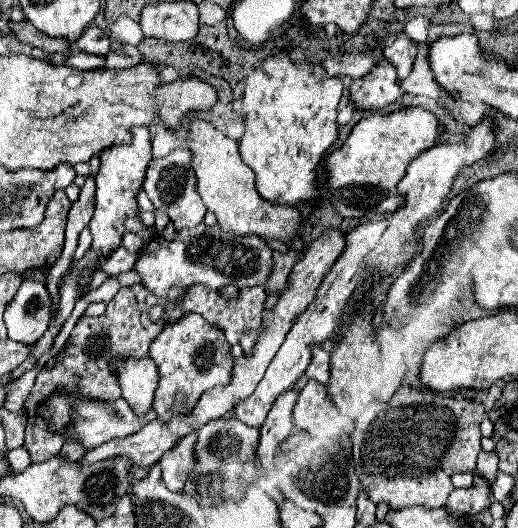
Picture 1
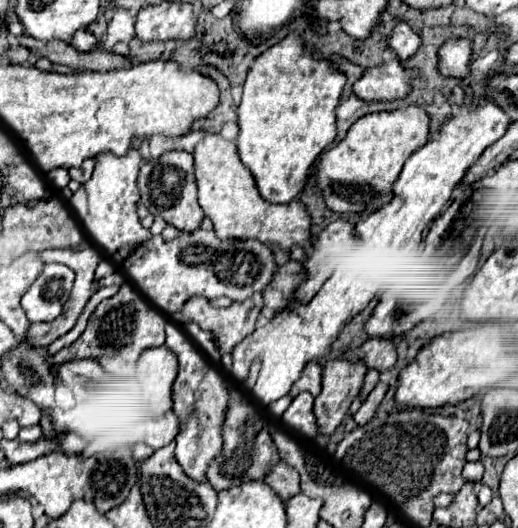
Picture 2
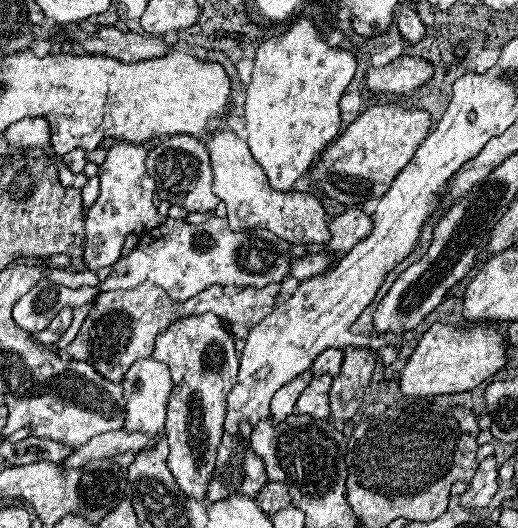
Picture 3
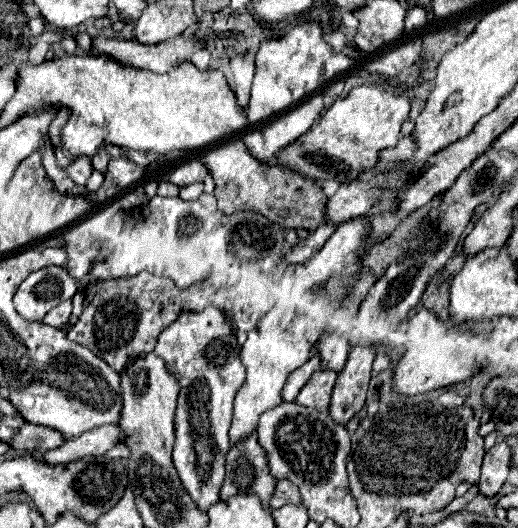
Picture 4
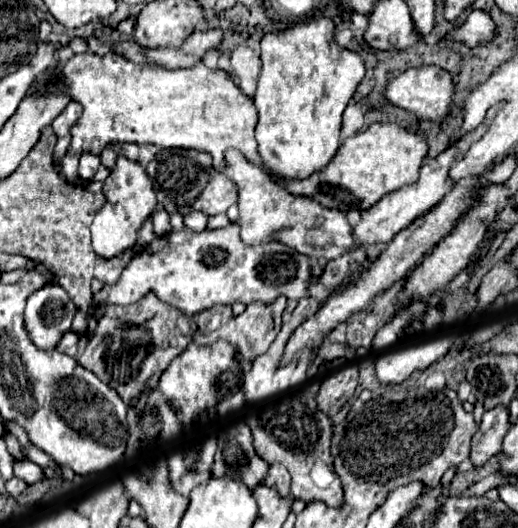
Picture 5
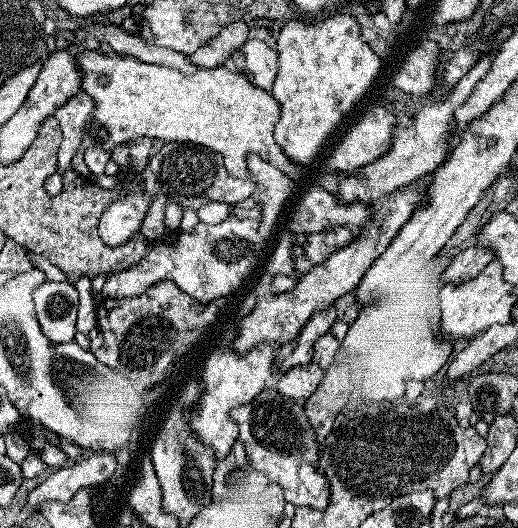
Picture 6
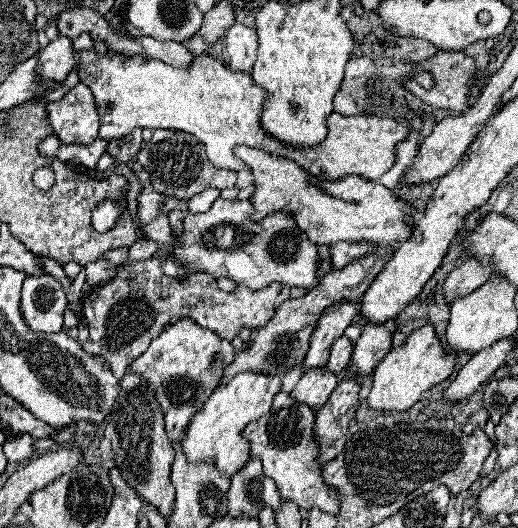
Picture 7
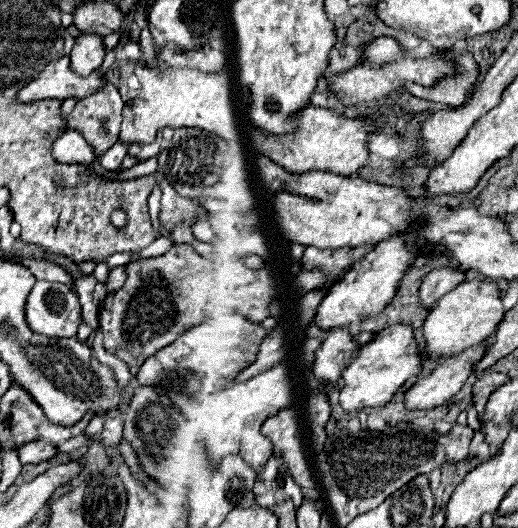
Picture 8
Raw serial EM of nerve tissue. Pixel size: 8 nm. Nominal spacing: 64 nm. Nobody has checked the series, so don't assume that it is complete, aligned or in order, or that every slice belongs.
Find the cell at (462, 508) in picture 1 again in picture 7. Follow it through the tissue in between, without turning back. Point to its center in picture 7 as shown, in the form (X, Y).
(512, 430)

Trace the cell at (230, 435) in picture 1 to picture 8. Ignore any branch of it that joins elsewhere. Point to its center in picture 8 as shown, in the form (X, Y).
(275, 485)

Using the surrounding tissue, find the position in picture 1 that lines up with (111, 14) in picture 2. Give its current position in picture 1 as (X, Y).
(116, 9)

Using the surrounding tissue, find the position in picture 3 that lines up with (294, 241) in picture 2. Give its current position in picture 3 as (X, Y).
(302, 233)

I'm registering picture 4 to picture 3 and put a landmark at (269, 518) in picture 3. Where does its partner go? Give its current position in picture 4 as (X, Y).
(273, 515)

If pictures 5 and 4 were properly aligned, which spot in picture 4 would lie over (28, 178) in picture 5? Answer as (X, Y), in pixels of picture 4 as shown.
(23, 183)

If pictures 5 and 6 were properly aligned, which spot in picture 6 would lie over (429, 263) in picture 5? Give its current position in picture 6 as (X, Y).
(412, 236)

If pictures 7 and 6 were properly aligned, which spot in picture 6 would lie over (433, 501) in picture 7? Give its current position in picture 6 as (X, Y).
(424, 496)

